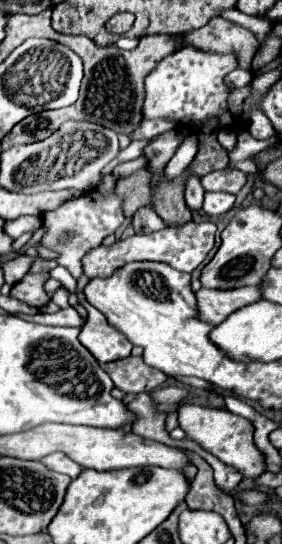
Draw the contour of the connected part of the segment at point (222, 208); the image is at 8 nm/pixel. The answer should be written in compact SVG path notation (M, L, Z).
M206 192L202 210L208 216L224 216L234 206L234 200L236 198L232 194L228 194L228 192Z

